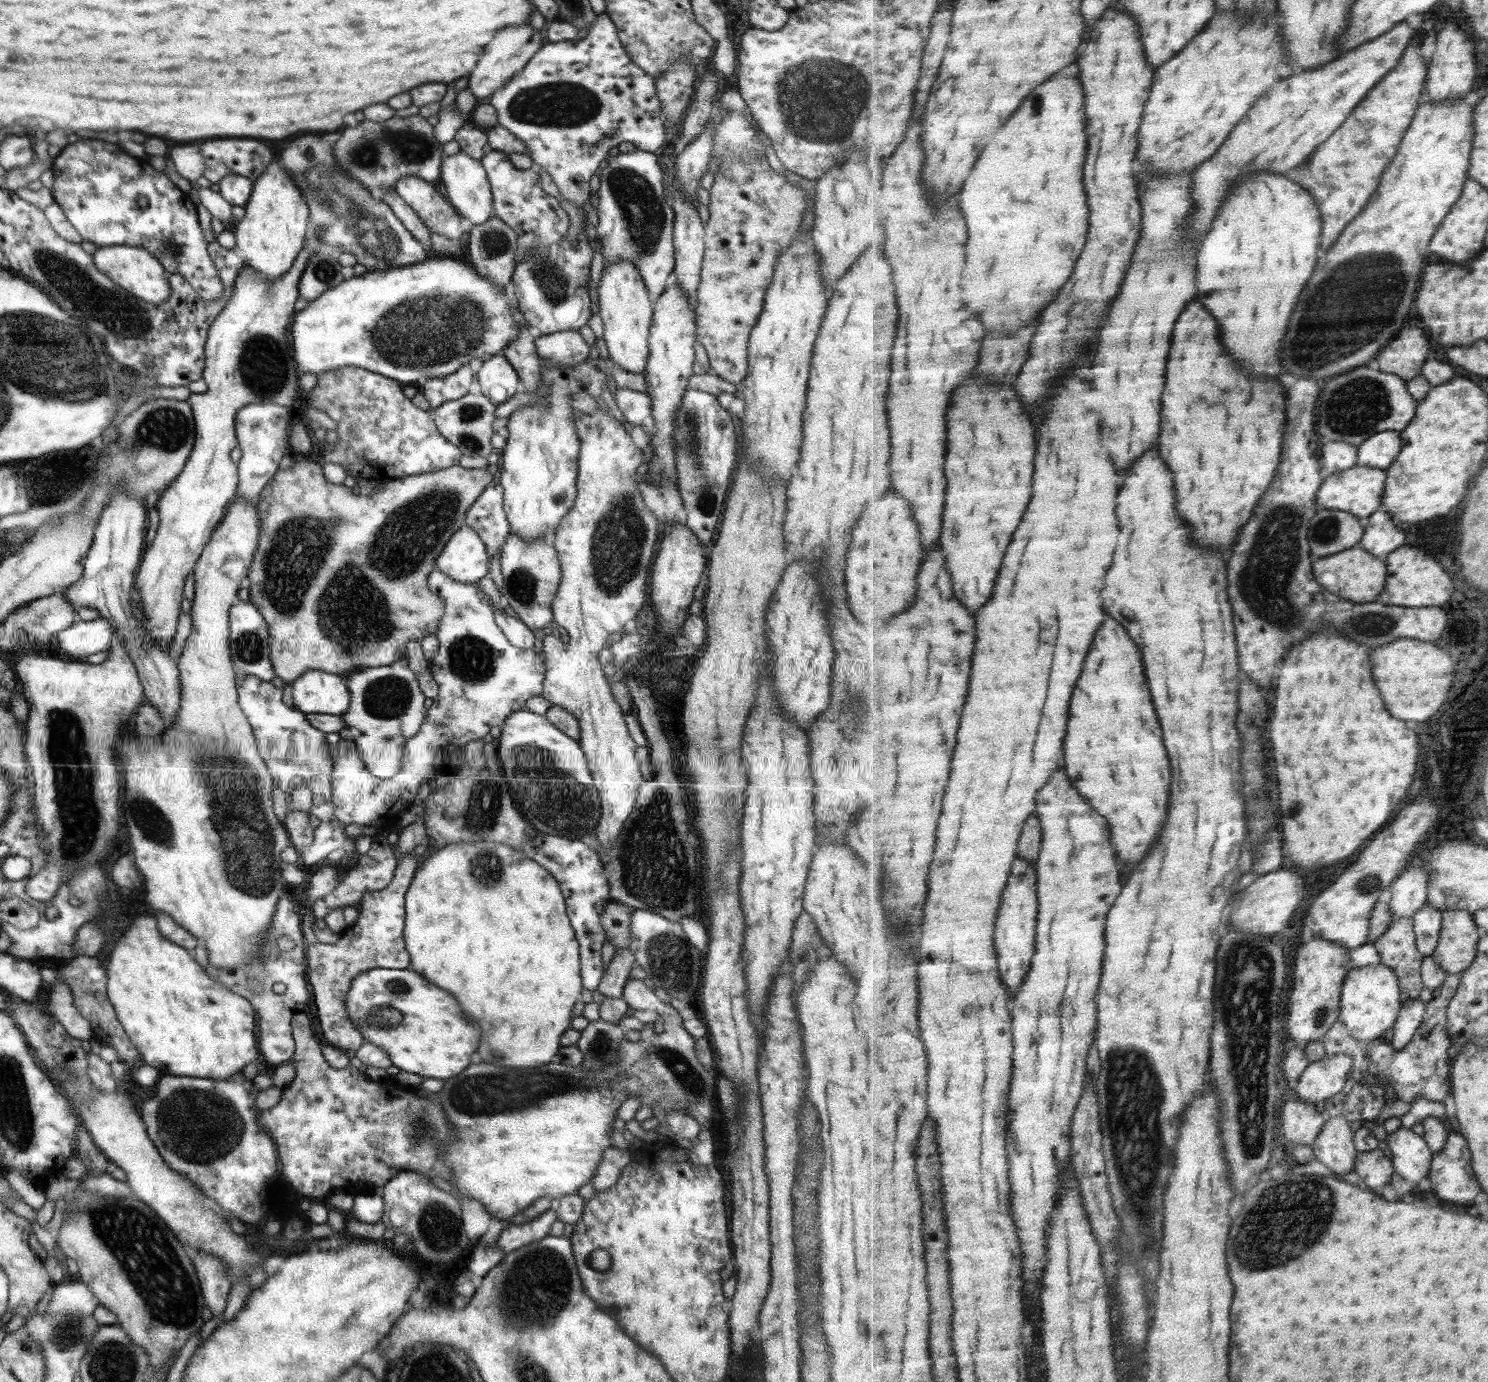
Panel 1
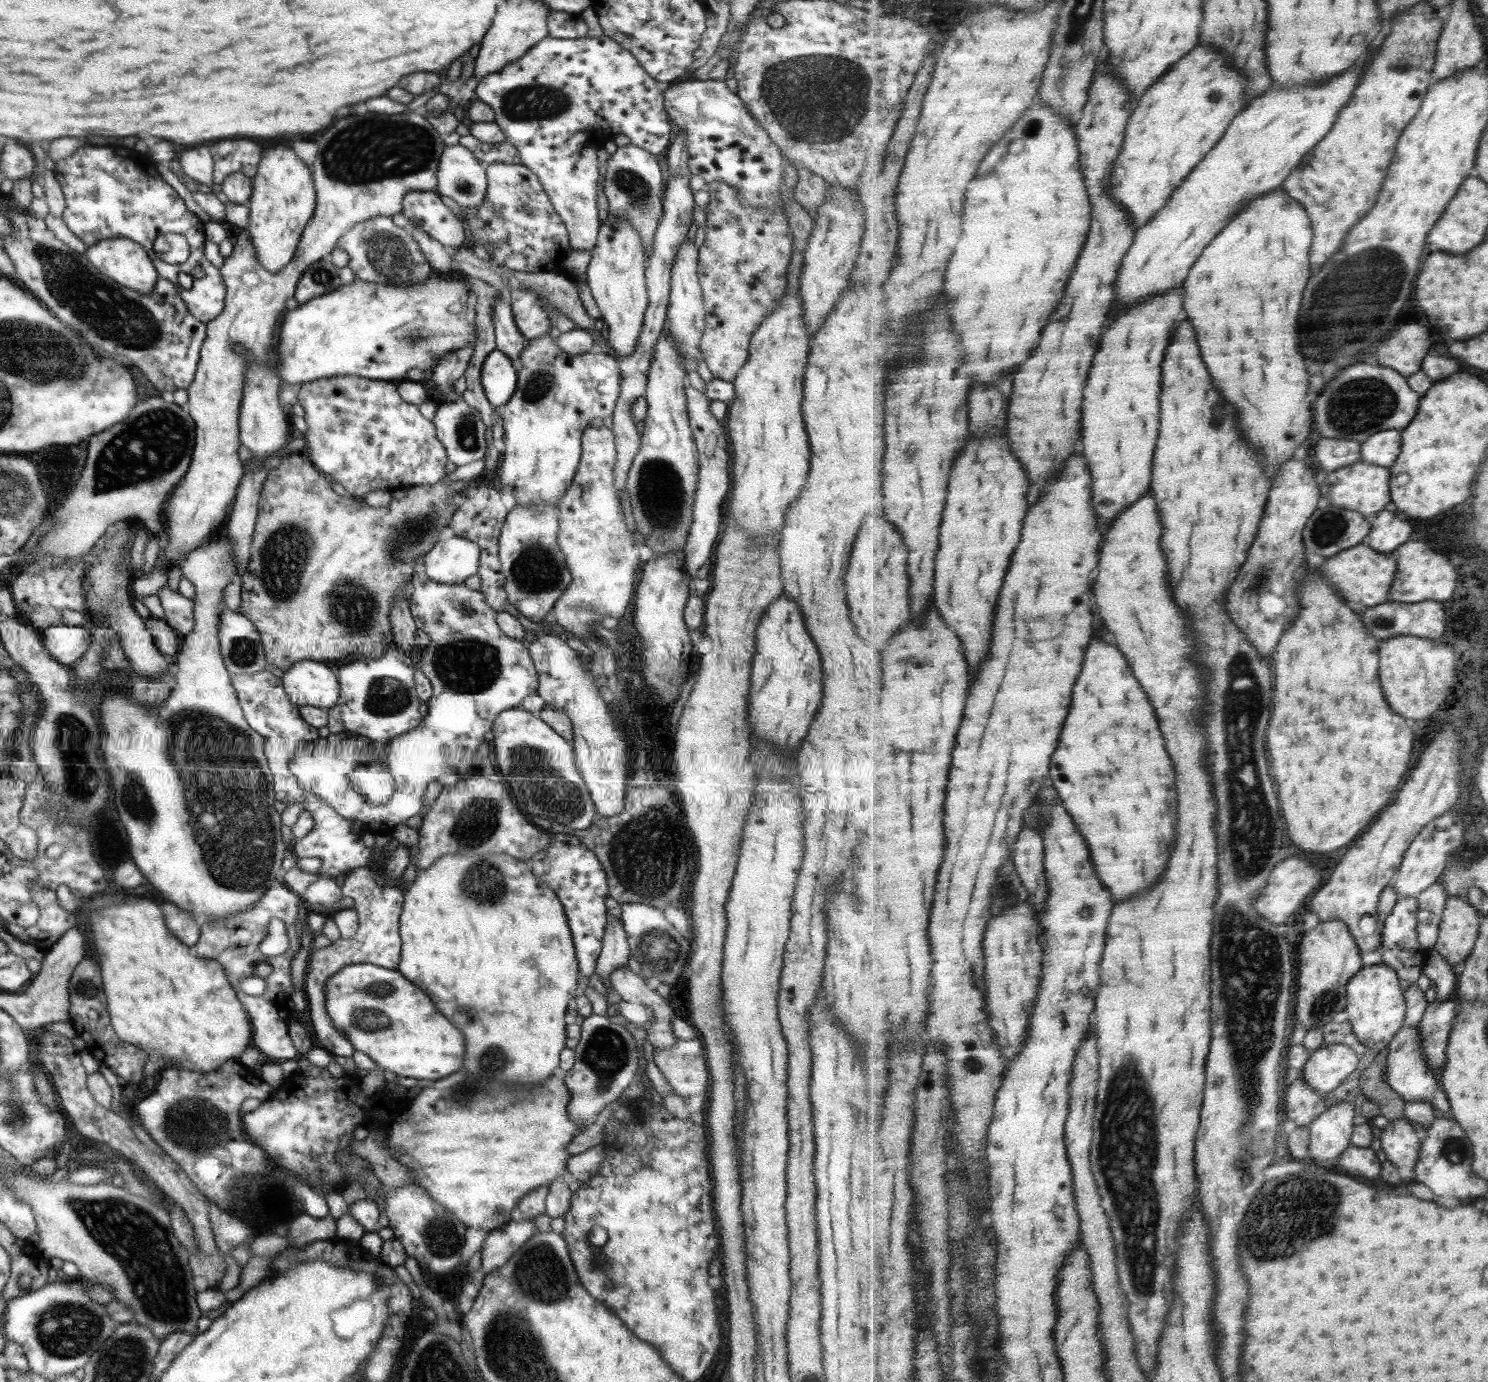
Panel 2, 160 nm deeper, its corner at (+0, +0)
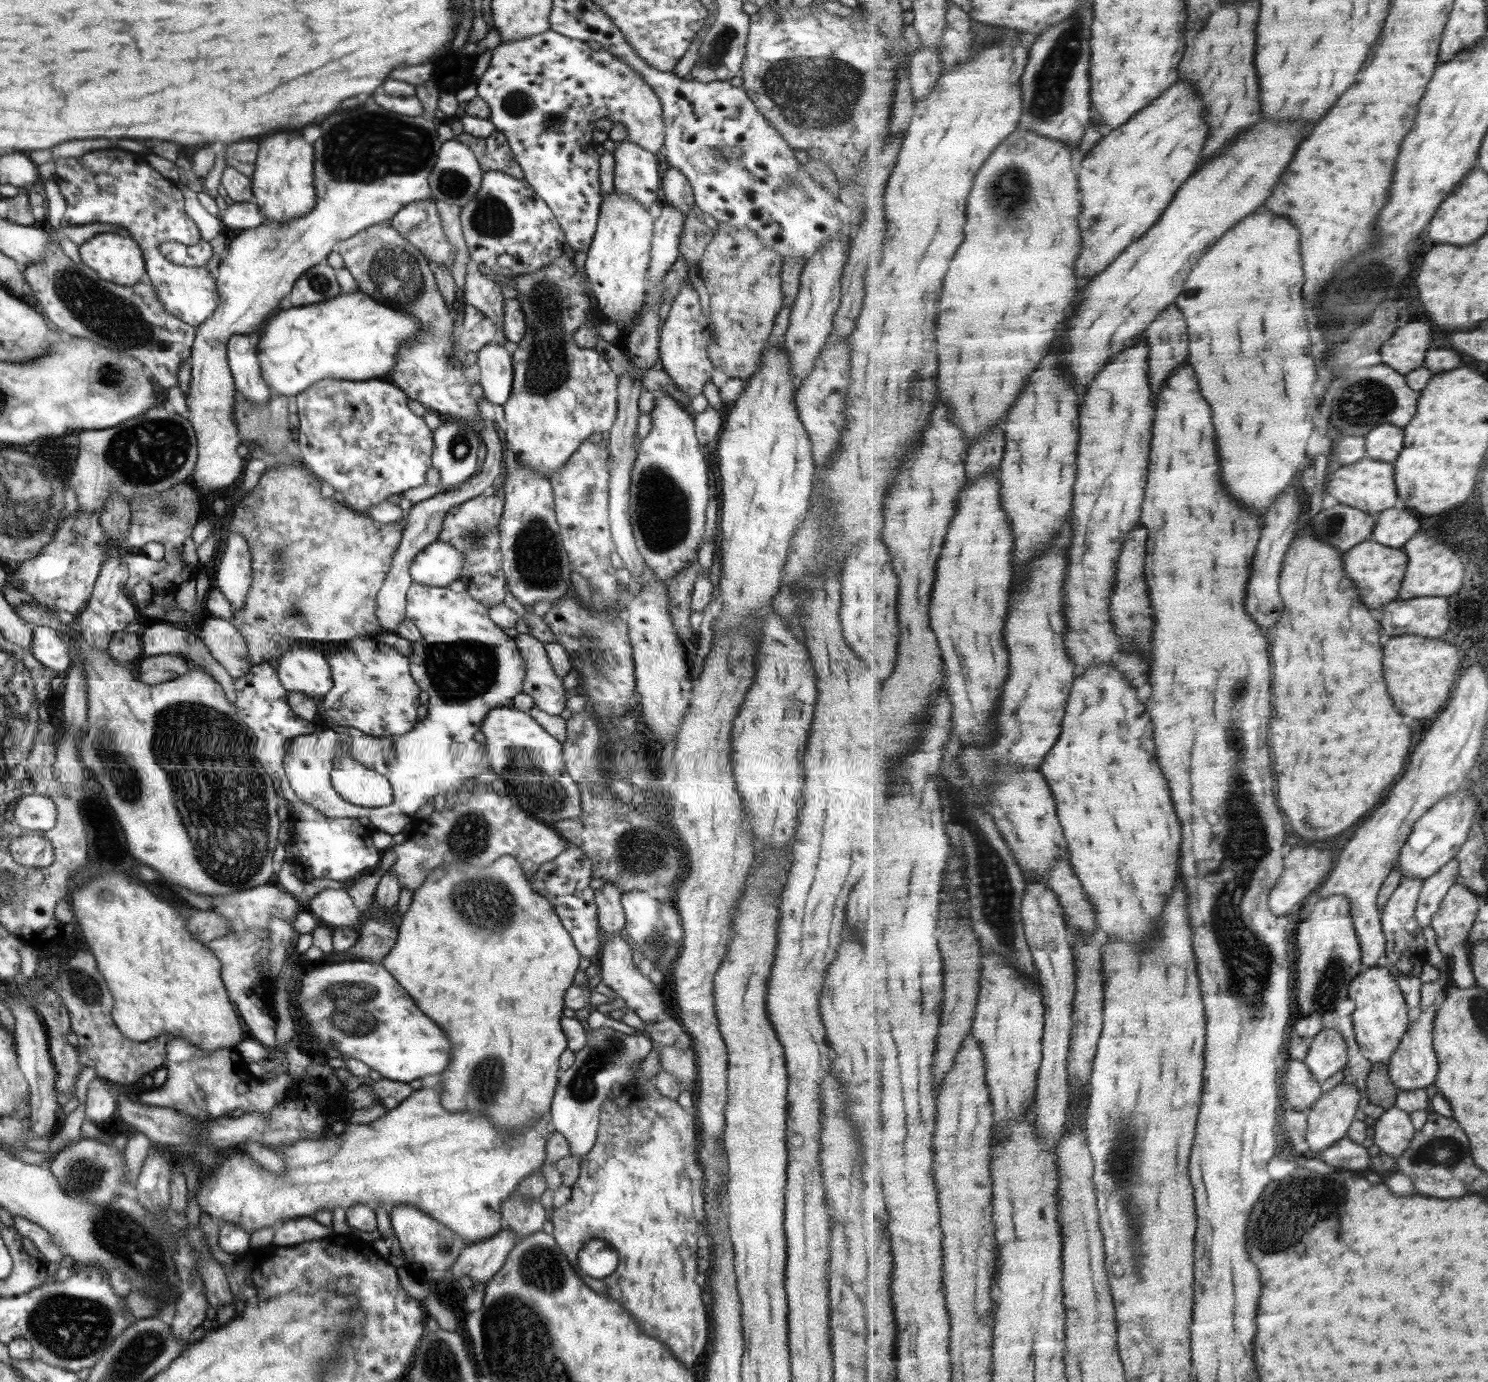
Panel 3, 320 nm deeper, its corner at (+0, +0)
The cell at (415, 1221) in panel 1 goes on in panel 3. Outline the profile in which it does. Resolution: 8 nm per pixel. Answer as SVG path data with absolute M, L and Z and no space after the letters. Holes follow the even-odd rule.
M411 1204L394 1206L389 1209L389 1218L391 1219L392 1230L398 1238L404 1262L413 1269L416 1264L424 1270L424 1274L430 1280L440 1280L448 1274L451 1267L455 1267L458 1255L468 1245L457 1234L448 1230L443 1224L434 1220L428 1213L424 1214L419 1208Z

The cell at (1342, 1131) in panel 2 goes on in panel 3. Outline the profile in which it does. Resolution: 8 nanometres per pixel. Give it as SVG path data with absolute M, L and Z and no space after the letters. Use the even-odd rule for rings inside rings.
M1338 1084L1308 1110L1309 1143L1314 1152L1327 1151L1349 1136L1352 1123L1361 1116L1356 1085Z

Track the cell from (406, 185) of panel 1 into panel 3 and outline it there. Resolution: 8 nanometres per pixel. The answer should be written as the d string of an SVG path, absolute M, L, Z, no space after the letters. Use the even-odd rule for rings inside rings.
M419 200L403 206L391 219L391 227L433 264L451 268L455 250L450 244L436 210L436 201Z

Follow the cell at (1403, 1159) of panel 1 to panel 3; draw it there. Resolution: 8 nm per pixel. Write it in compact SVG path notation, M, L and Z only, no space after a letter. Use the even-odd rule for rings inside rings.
M1397 1106L1386 1110L1375 1126L1375 1144L1399 1159L1412 1146L1417 1130L1409 1112Z

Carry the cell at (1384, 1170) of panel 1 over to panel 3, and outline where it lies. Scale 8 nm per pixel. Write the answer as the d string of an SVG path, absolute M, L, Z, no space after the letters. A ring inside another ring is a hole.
M1349 1136L1328 1148L1327 1151L1320 1152L1320 1158L1332 1166L1338 1166L1338 1168L1361 1170L1374 1174L1373 1168L1370 1167L1368 1148L1352 1140Z

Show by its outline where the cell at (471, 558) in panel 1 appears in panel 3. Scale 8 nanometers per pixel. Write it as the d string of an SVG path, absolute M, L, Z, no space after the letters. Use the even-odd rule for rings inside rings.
M436 540L413 556L408 572L413 584L447 588L453 580L461 578L463 564L459 552L447 542Z

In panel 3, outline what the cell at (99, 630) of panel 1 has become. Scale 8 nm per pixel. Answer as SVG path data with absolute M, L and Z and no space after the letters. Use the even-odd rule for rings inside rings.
M33 625L30 649L42 666L62 675L66 674L74 663L69 646L53 628L44 625Z

